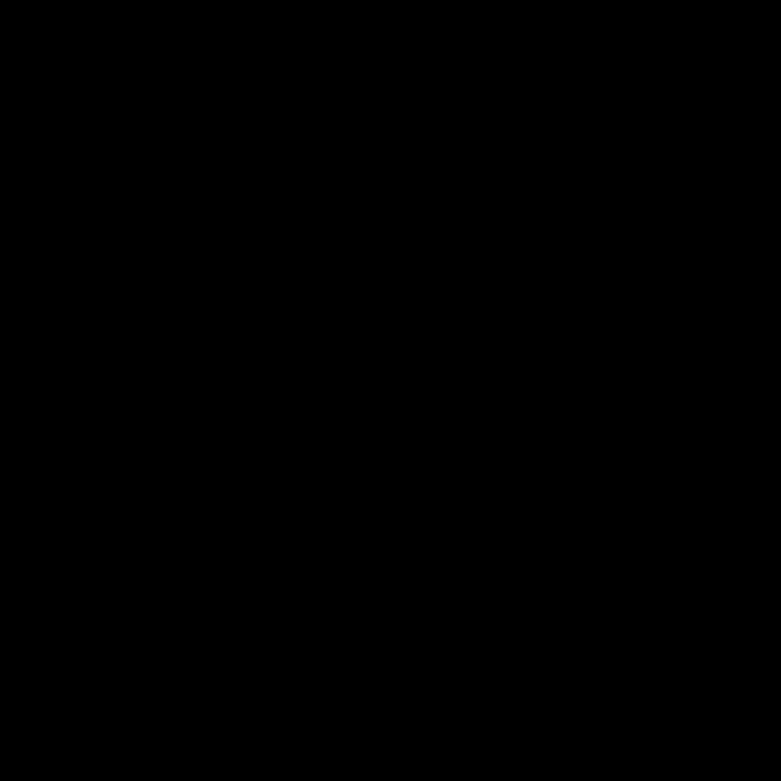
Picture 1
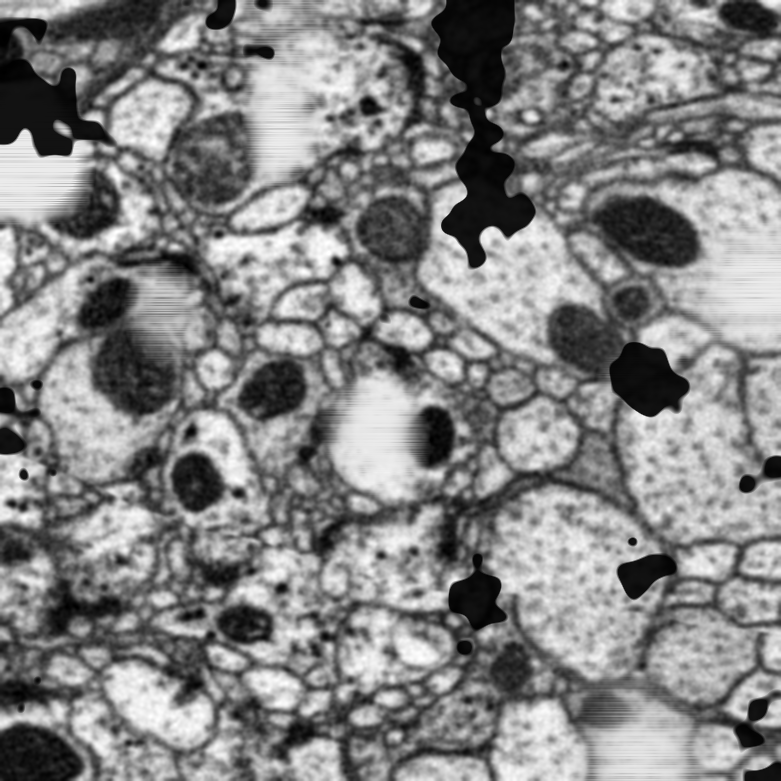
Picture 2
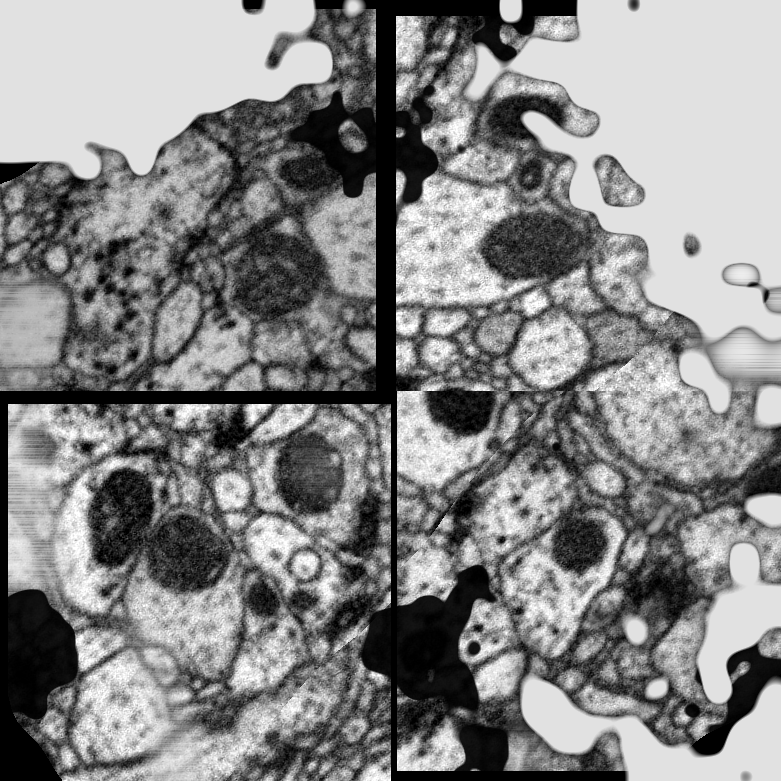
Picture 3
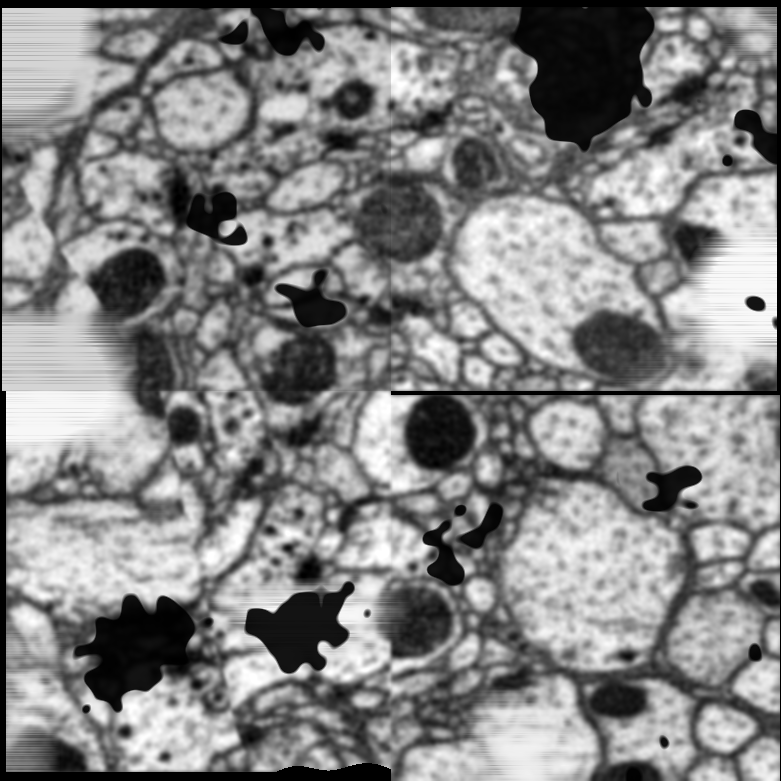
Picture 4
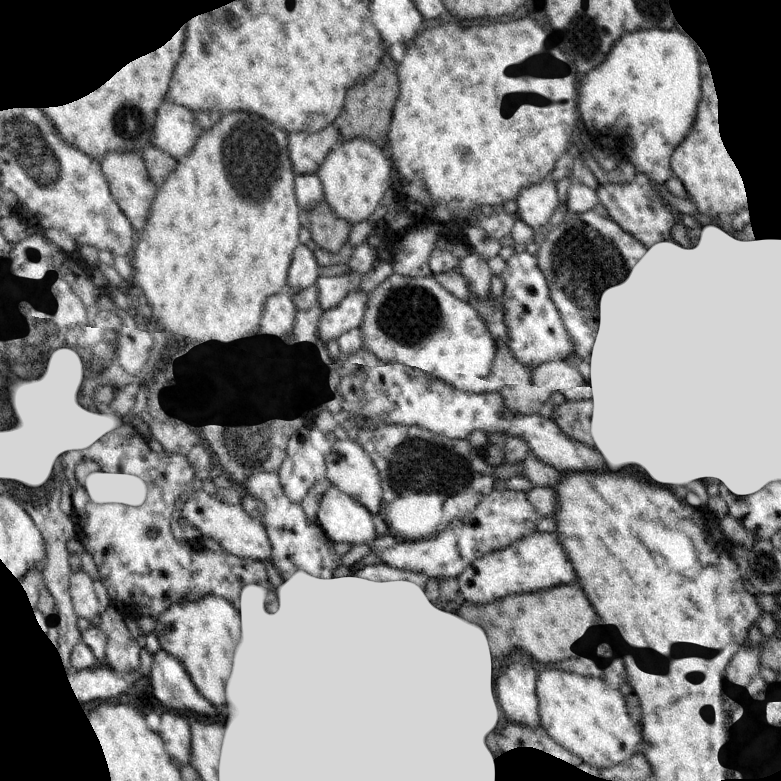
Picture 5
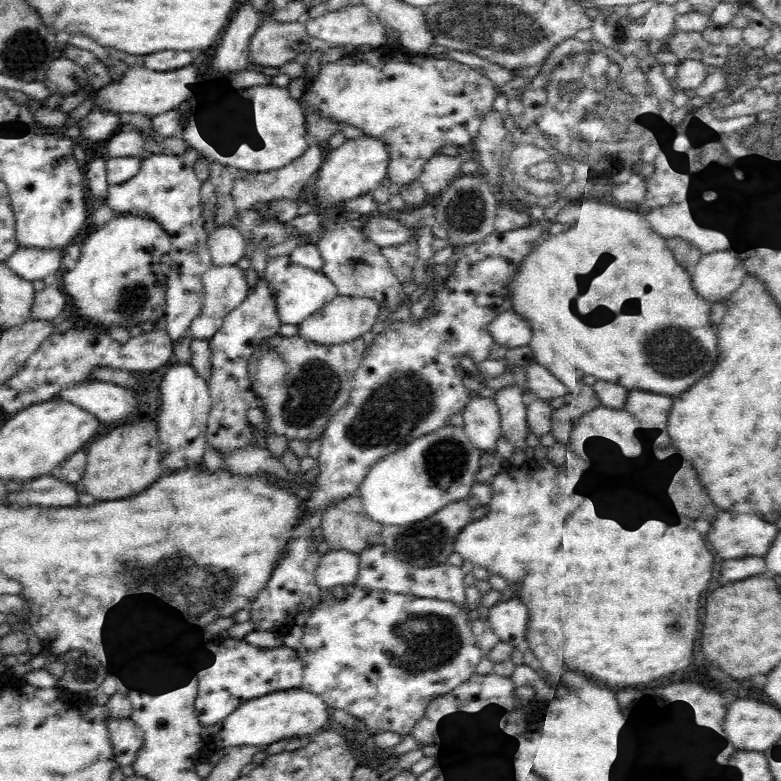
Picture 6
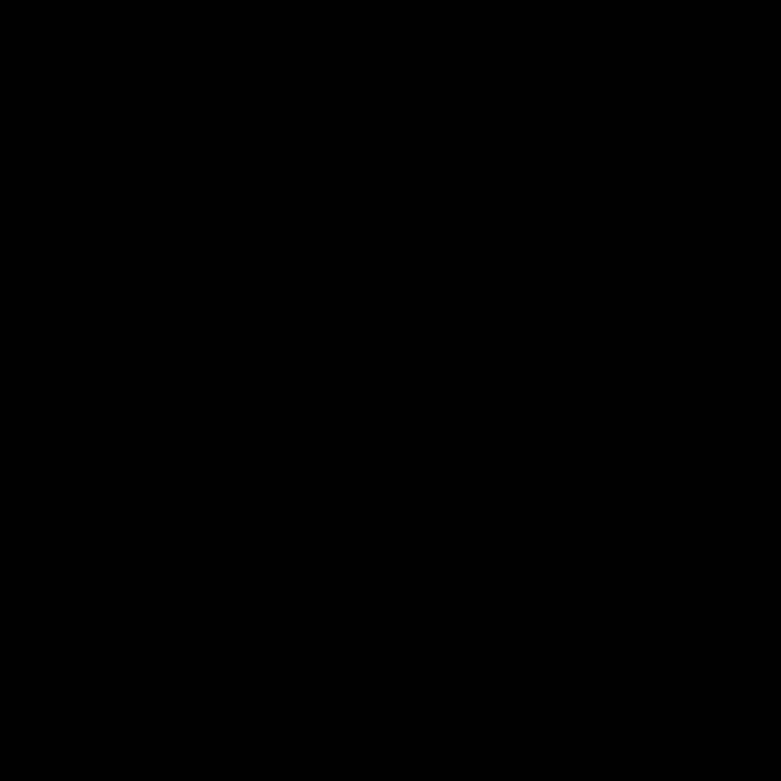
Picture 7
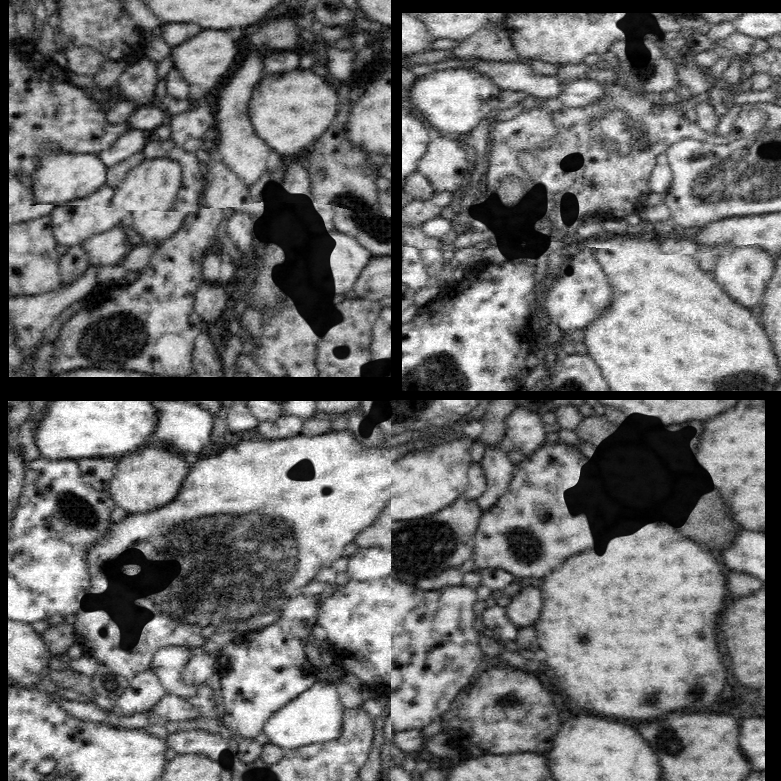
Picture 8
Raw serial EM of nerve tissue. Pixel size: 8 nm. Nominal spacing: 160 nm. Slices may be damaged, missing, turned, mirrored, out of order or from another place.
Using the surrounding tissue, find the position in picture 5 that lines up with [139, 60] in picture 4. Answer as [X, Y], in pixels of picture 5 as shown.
[201, 744]

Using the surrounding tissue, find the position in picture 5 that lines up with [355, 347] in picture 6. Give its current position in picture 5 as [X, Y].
[365, 445]

